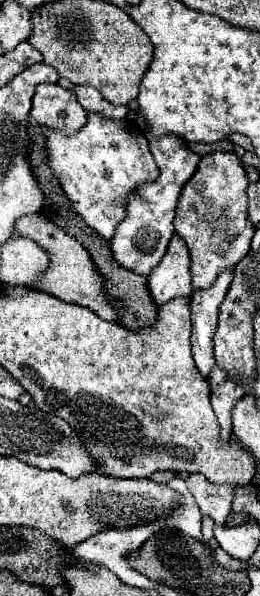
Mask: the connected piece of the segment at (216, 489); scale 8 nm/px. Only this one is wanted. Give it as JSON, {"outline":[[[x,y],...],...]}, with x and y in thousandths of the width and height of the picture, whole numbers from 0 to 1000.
{"outline":[[[723,795],[715,812],[723,812],[731,829],[754,836],[754,846],[769,849],[777,866],[800,866],[831,879],[854,883],[892,852],[900,815],[877,815],[877,812],[831,815],[815,809],[800,809],[792,799],[777,799],[777,795]]]}

